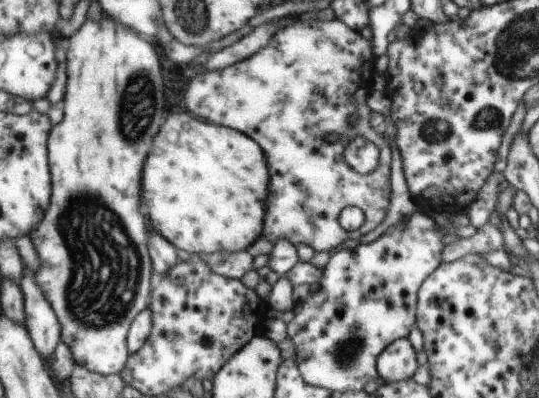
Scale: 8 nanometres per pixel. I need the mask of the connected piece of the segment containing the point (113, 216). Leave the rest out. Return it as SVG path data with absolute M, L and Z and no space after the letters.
M109 16L105 18L105 21L85 21L65 41L65 46L67 49L68 79L65 96L63 97L64 118L60 124L53 127L49 143L54 193L52 194L50 208L47 210L42 223L31 235L31 241L41 260L41 265L37 271L38 282L44 289L48 301L59 318L62 325L62 341L71 349L75 363L101 375L111 375L111 373L121 375L131 355L128 347L130 327L133 325L135 318L150 307L149 297L152 297L152 286L155 283L153 279L154 267L151 267L152 257L149 257L149 229L147 229L147 219L141 211L141 179L143 179L143 170L147 158L154 149L154 139L157 137L161 125L167 121L167 111L165 111L167 99L165 99L165 83L163 83L163 75L161 75L161 59L159 59L157 47L153 47L149 40L137 34L134 29L127 28L121 22L116 22Z

